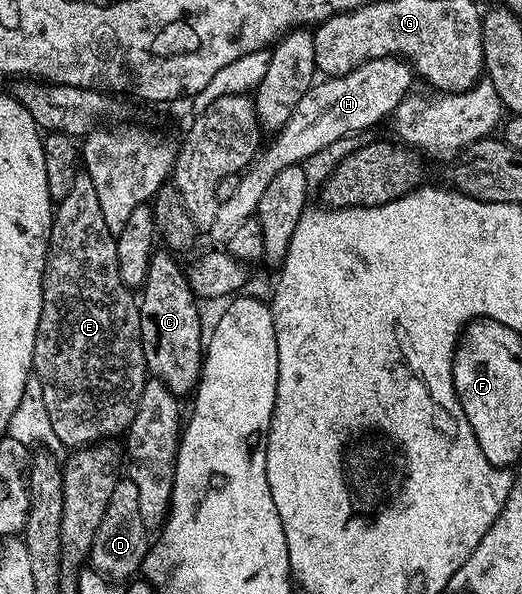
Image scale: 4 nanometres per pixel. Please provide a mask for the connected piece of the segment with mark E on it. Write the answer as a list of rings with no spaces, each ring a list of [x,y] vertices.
[[[79,173],[72,189],[68,189],[68,197],[57,200],[54,207],[54,224],[50,226],[50,243],[46,247],[46,268],[42,270],[42,308],[40,309],[40,325],[36,329],[36,345],[34,346],[33,374],[44,389],[44,405],[48,409],[48,417],[52,421],[52,433],[56,433],[59,444],[66,449],[89,447],[95,443],[113,440],[113,435],[121,436],[130,430],[130,422],[136,417],[136,409],[140,405],[140,393],[144,389],[148,372],[144,361],[144,349],[140,337],[140,313],[138,299],[131,288],[120,281],[120,265],[116,259],[118,240],[104,222],[104,213],[100,209],[100,200],[96,197],[96,185],[92,185],[92,177]]]

